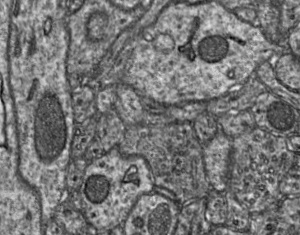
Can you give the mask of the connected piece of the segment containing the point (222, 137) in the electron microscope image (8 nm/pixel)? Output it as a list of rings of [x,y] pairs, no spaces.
[[[217,130],[215,136],[202,146],[202,157],[207,180],[212,189],[228,189],[231,138]]]

